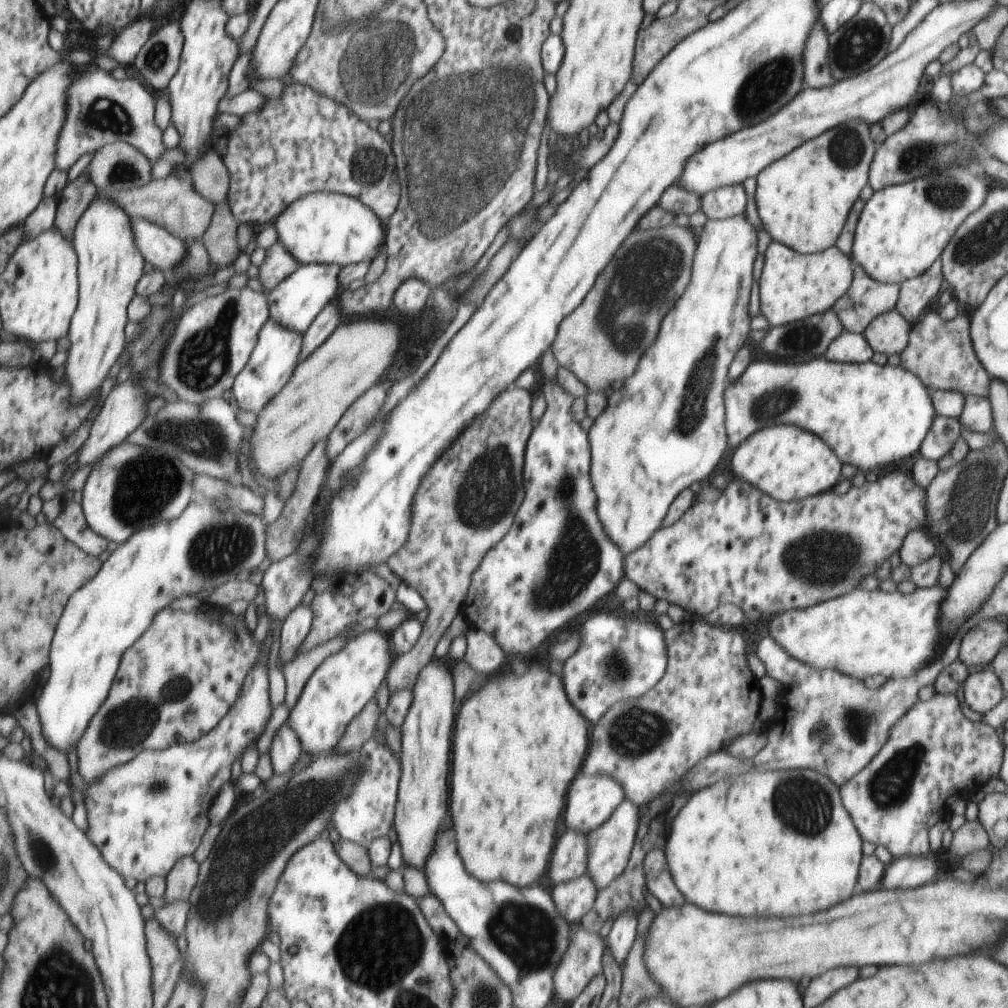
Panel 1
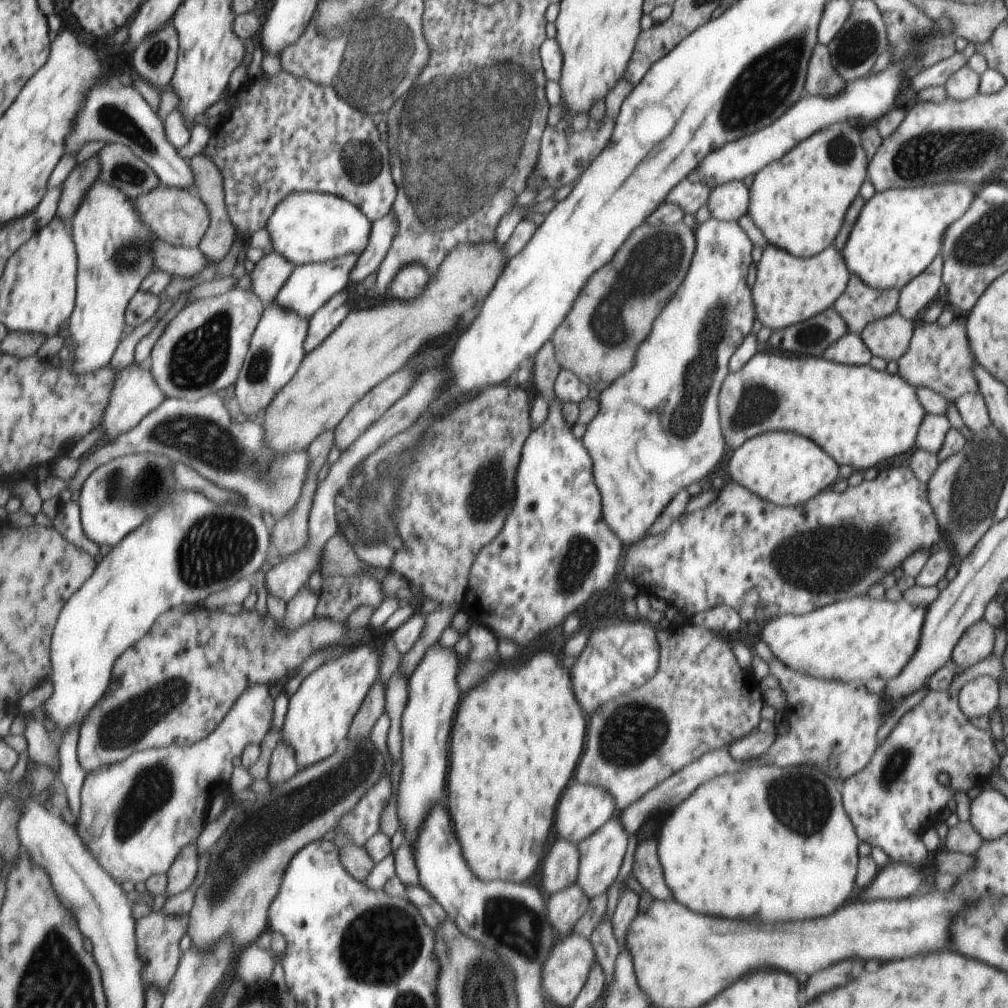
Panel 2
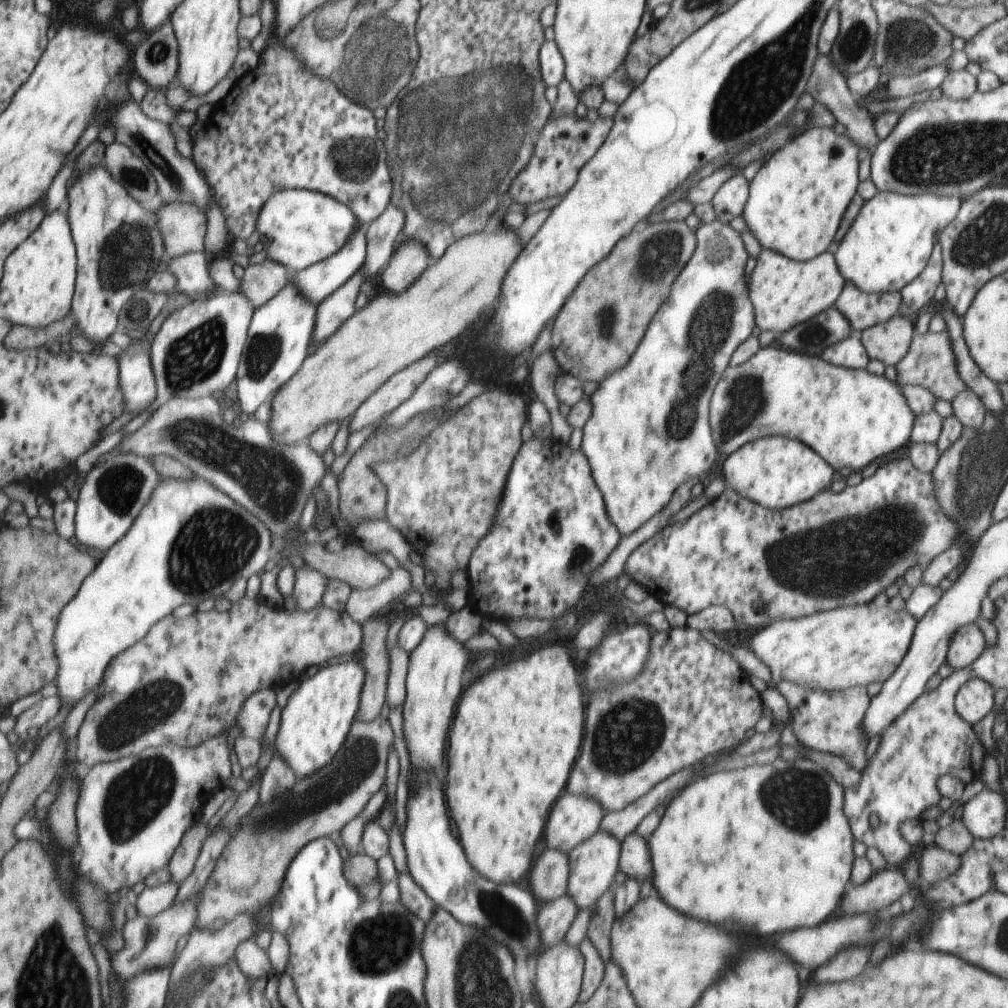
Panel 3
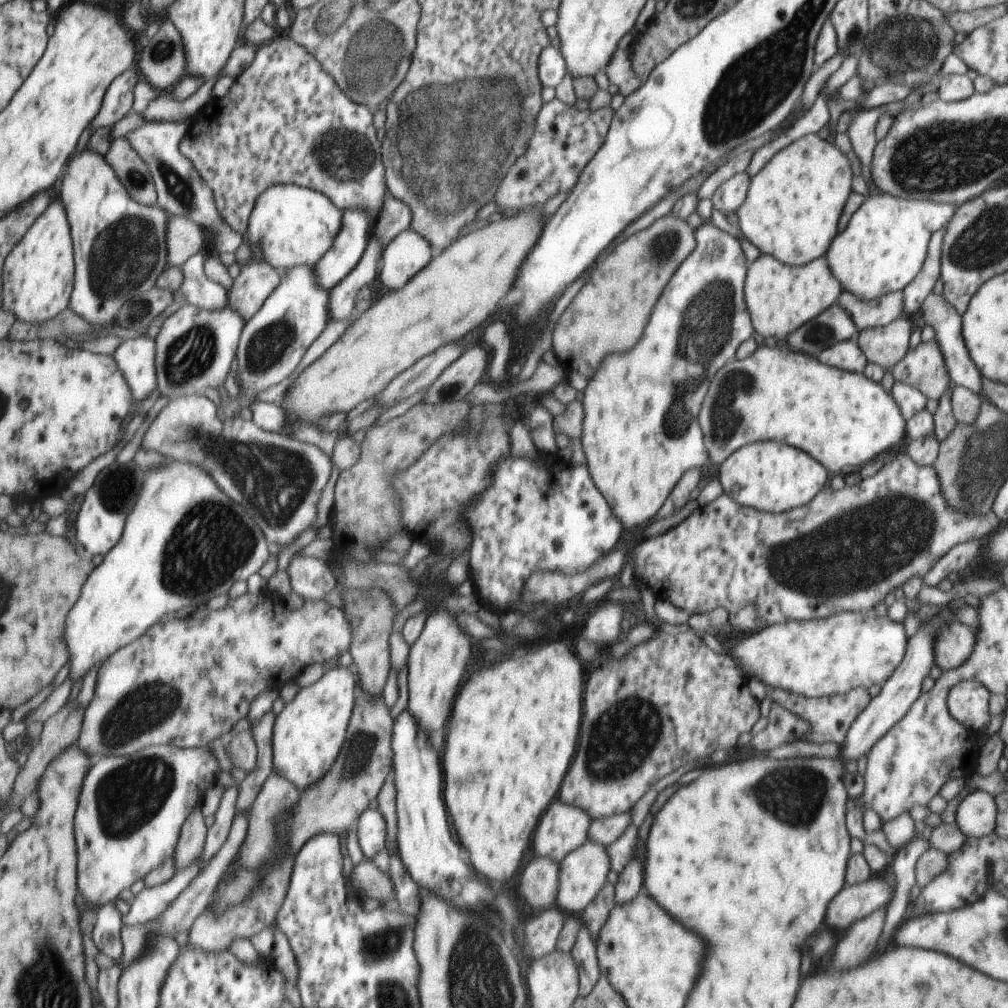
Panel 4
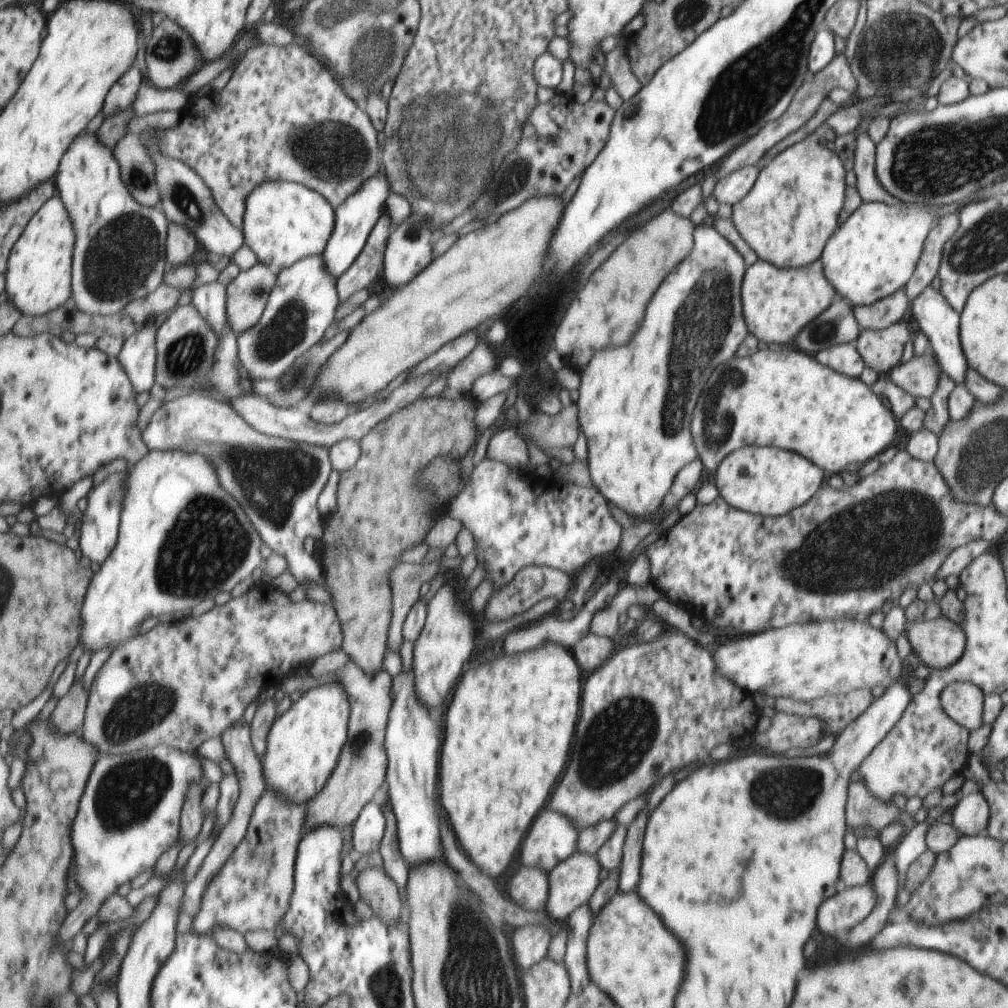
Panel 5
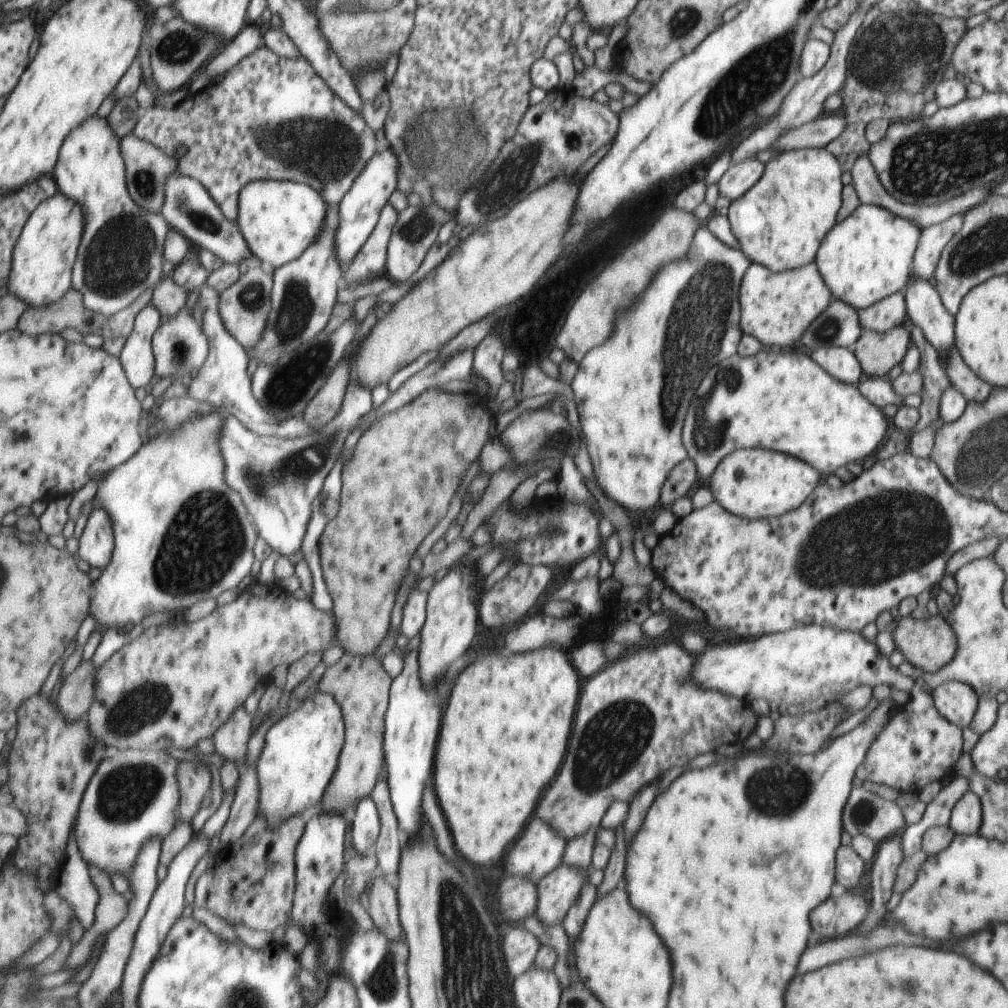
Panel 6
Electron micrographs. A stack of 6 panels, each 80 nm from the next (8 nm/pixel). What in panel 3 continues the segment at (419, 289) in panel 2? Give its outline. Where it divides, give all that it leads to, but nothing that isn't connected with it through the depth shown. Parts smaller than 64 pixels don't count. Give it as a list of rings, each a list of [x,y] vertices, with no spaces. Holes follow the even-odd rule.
[[[397,240],[389,266],[381,274],[383,285],[393,294],[401,294],[426,271],[427,250],[419,240]]]

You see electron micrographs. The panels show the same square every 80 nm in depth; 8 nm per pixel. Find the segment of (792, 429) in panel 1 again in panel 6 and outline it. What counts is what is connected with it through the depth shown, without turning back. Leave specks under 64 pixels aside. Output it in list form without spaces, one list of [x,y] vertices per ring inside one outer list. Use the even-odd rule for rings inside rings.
[[[739,449],[733,451],[733,456],[729,456],[725,464],[717,464],[716,467],[717,472],[712,472],[713,480],[709,480],[708,487],[713,501],[718,502],[727,512],[746,519],[769,519],[792,511],[805,502],[819,482],[819,474],[811,465],[805,464],[801,459],[797,460],[797,457],[771,449]]]

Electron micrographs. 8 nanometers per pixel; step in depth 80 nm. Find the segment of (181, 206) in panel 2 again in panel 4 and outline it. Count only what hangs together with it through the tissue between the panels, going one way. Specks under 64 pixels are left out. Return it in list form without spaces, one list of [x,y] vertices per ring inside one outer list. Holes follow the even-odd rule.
[[[170,216],[168,225],[168,259],[170,267],[183,264],[200,254],[205,246],[207,232],[187,216]]]

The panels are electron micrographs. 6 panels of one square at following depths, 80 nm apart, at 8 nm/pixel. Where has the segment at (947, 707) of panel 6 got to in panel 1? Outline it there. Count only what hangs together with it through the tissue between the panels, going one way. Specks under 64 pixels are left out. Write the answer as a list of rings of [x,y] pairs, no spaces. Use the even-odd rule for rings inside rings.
[[[989,669],[977,670],[966,676],[961,692],[966,706],[981,715],[999,704],[999,700],[1004,697],[999,680]]]

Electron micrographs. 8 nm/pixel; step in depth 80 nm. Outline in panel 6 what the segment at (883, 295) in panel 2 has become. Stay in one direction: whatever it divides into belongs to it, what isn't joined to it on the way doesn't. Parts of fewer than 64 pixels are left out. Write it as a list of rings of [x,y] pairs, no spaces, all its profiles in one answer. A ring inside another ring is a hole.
[[[903,291],[886,296],[869,308],[856,310],[866,331],[884,333],[906,321]]]

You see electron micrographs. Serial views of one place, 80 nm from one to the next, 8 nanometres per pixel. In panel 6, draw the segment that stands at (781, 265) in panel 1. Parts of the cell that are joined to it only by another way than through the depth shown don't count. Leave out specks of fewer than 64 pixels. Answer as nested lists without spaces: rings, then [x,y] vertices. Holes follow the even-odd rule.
[[[814,262],[778,273],[750,263],[741,277],[738,291],[740,331],[756,338],[763,346],[781,346],[783,350],[804,334],[832,299]]]

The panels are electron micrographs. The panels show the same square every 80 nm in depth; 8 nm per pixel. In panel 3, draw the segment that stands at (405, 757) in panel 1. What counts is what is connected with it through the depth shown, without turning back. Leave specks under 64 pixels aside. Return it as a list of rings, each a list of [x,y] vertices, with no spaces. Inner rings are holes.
[[[444,624],[426,628],[421,642],[408,654],[408,666],[405,678],[406,696],[402,704],[403,740],[409,754],[411,770],[437,772],[443,760],[443,740],[445,730],[449,728],[453,708],[461,696],[461,674],[467,664],[467,652],[463,644],[449,638]]]

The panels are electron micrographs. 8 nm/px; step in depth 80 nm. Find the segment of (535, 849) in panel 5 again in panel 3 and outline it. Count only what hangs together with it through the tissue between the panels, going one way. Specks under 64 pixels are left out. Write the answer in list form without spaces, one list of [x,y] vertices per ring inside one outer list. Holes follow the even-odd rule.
[[[565,794],[553,812],[549,812],[549,828],[545,828],[547,849],[569,853],[599,830],[605,810],[601,804],[585,794]]]

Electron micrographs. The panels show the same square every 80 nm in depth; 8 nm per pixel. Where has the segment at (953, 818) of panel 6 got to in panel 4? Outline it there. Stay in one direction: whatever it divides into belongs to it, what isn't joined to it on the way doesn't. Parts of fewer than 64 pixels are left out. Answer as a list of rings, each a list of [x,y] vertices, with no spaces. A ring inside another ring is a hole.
[[[971,791],[957,805],[954,823],[964,837],[982,837],[993,832],[996,806],[989,794]]]

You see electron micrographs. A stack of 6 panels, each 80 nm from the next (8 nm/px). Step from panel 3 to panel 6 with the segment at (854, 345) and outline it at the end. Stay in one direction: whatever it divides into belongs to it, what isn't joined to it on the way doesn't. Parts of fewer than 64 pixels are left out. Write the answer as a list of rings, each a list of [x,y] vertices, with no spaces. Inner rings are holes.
[[[821,347],[811,351],[810,357],[824,369],[830,377],[848,385],[858,384],[862,368],[852,348]]]

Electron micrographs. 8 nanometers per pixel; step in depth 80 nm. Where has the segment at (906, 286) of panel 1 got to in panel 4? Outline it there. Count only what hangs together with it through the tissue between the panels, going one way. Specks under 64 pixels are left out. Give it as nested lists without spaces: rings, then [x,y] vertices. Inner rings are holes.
[[[945,227],[933,234],[928,244],[928,256],[925,259],[924,266],[916,275],[916,279],[908,287],[901,290],[904,298],[904,314],[908,315],[909,312],[919,313],[919,308],[928,298],[935,280],[939,278],[939,264],[941,264],[939,248],[941,248],[943,234],[945,234]]]

